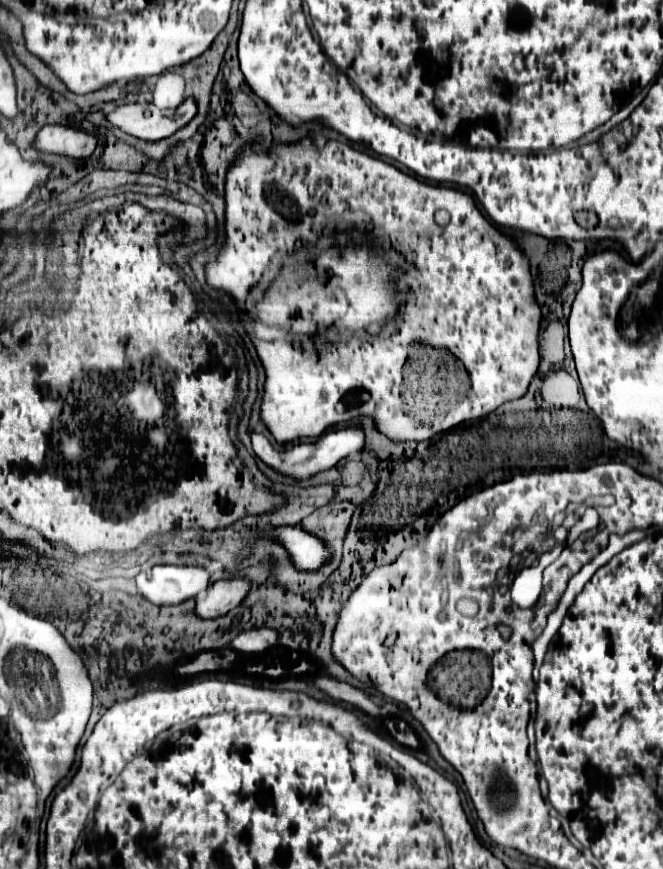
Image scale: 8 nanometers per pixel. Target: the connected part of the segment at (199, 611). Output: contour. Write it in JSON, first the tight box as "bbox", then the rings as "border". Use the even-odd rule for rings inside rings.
{"bbox":[193,580,249,618],"border":[[[219,580],[211,584],[203,596],[197,598],[193,612],[199,618],[225,616],[245,598],[247,590],[249,590],[247,580]]]}

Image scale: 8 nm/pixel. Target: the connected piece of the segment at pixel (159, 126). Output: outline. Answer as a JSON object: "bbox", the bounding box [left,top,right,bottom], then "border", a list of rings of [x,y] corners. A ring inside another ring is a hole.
{"bbox":[105,98,197,142],"border":[[[187,98],[175,110],[159,110],[155,104],[123,104],[105,114],[107,122],[129,136],[145,142],[159,142],[181,130],[197,112],[195,100]]]}

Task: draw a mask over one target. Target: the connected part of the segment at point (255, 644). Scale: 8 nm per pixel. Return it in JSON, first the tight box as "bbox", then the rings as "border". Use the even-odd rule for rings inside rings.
{"bbox":[229,628,277,654],"border":[[[251,628],[235,634],[229,642],[231,650],[251,654],[251,652],[263,652],[269,646],[277,642],[277,632],[271,628]]]}

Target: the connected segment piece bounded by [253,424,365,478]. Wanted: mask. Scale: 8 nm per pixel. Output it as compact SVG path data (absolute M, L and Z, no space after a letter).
M349 424L341 430L331 430L327 432L323 438L319 438L317 442L311 442L311 444L293 444L291 448L275 448L267 436L255 432L253 434L253 452L271 468L275 468L277 472L281 474L287 474L287 476L293 476L293 478L309 478L321 470L327 470L331 466L335 466L339 460L347 458L349 454L355 454L359 450L363 450L365 446L365 432L361 426L357 424Z

